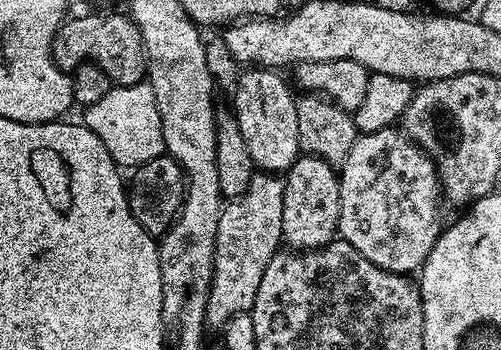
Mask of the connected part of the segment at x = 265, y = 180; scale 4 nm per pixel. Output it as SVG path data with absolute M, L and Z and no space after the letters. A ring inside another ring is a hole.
M255 173L249 181L243 195L232 198L219 212L217 221L217 237L213 253L213 271L211 288L207 294L208 328L222 329L234 315L245 315L250 312L257 297L257 289L261 289L261 277L265 277L265 269L269 261L280 250L283 234L281 233L281 205L283 204L284 180L275 173Z

